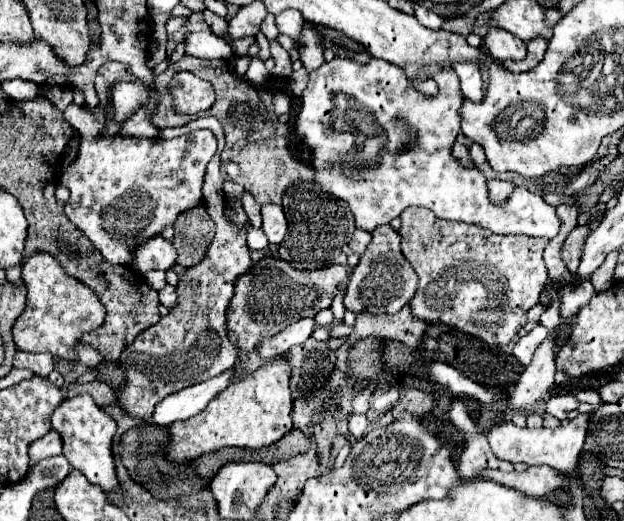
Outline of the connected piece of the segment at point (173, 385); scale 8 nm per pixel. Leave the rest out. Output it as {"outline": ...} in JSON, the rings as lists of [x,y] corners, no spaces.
{"outline":[[[206,116],[206,118],[198,118],[186,126],[182,126],[180,130],[200,130],[200,128],[206,128],[210,130],[216,138],[218,138],[218,152],[216,156],[210,160],[208,168],[206,168],[206,176],[204,176],[204,204],[206,204],[206,212],[210,214],[210,218],[214,220],[216,224],[216,236],[208,248],[208,254],[206,258],[188,268],[184,276],[180,276],[180,282],[178,282],[178,288],[176,288],[176,294],[178,294],[178,306],[170,310],[168,316],[162,316],[158,324],[146,328],[144,332],[138,334],[138,338],[134,340],[132,346],[128,346],[124,352],[122,352],[122,362],[120,366],[126,370],[126,378],[128,378],[128,384],[124,388],[120,388],[118,392],[118,404],[130,414],[130,416],[138,416],[138,418],[150,418],[156,404],[160,400],[164,400],[166,396],[174,394],[174,392],[180,392],[182,388],[188,388],[188,386],[194,386],[198,382],[204,382],[212,376],[218,376],[220,372],[224,372],[226,368],[230,368],[236,360],[238,360],[238,346],[234,346],[228,338],[228,328],[226,328],[226,312],[228,312],[228,304],[234,296],[234,284],[240,276],[244,276],[250,268],[252,268],[252,258],[250,258],[250,252],[246,248],[246,234],[240,234],[234,224],[224,216],[224,176],[220,172],[220,152],[224,148],[224,130],[220,126],[218,120]]]}

